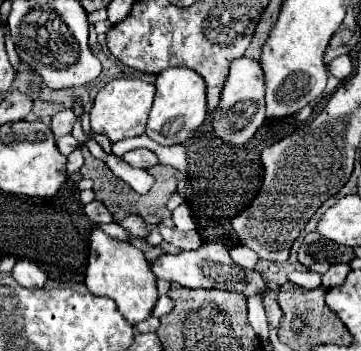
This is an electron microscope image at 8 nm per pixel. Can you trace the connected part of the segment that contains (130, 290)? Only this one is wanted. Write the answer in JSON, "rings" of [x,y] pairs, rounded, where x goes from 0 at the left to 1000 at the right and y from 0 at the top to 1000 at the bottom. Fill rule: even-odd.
{"rings":[[[258,655],[247,684],[252,684],[247,758],[241,758],[241,781],[235,781],[235,809],[241,809],[247,832],[263,843],[291,843],[291,849],[319,855],[324,883],[363,929],[407,912],[429,877],[440,832],[429,815],[429,781],[418,775],[418,758],[402,741],[396,718],[380,712],[374,701],[363,701],[357,689],[313,684],[307,672],[285,667],[280,655]]]}

